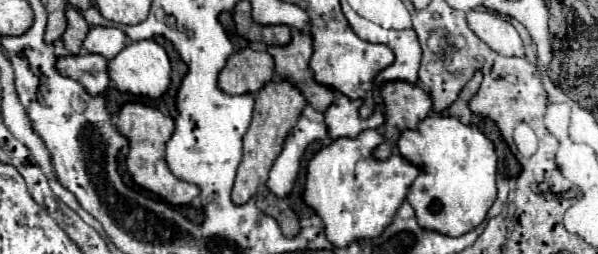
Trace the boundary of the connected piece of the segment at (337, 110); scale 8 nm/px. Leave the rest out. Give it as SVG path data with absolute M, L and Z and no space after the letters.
M339 94L335 98L335 102L331 104L331 108L327 108L325 112L325 124L327 124L327 132L333 140L337 138L355 138L361 130L367 128L381 128L383 126L383 114L377 110L371 118L361 120L357 108L347 108L347 98L343 94Z

